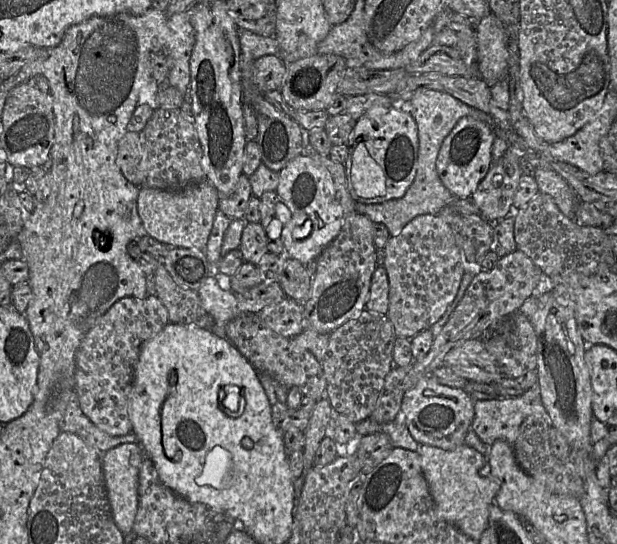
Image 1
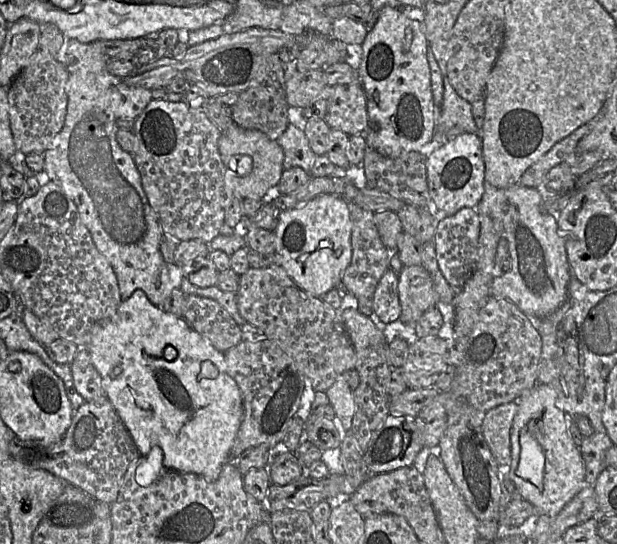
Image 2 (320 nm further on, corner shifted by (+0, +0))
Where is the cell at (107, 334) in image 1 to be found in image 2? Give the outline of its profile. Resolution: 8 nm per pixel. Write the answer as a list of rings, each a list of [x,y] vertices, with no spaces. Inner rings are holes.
[[[78,348],[70,369],[74,388],[84,401],[89,402],[105,396],[101,376],[92,364],[86,348]]]

